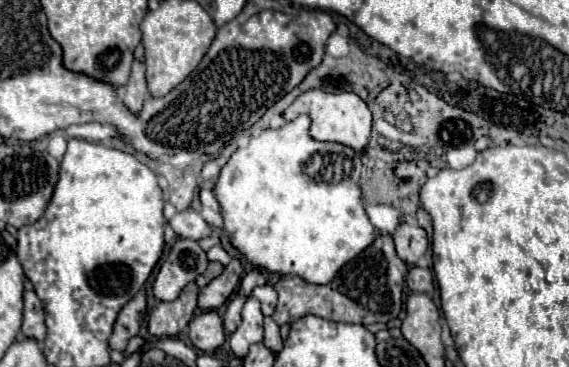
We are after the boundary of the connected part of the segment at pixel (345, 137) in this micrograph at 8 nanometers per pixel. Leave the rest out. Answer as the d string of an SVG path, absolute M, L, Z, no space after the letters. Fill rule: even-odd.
M308 90L302 96L298 96L282 114L284 120L294 120L300 114L308 114L312 118L310 134L316 140L322 142L340 142L346 146L352 146L356 152L362 152L368 146L370 140L370 128L372 128L372 116L366 106L366 102L356 96L354 92L320 92L320 90Z

